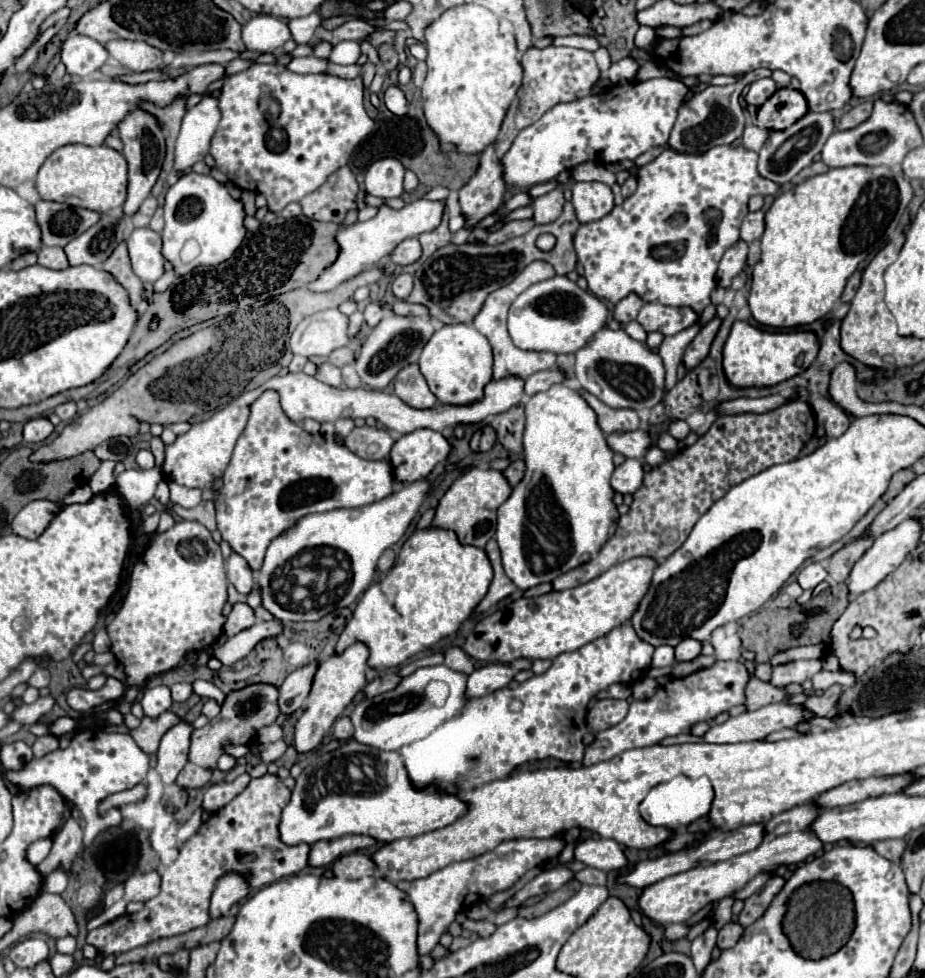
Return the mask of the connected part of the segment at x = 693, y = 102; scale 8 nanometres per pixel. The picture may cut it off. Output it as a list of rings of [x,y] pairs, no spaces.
[[[768,68],[764,70],[756,70],[752,74],[746,74],[742,80],[738,80],[736,84],[730,86],[708,86],[706,90],[694,94],[690,100],[686,100],[686,104],[680,108],[678,112],[678,120],[672,128],[668,146],[674,148],[676,152],[684,152],[684,154],[702,154],[714,146],[722,146],[722,144],[732,144],[736,138],[742,136],[744,130],[744,112],[738,104],[742,88],[746,84],[750,84],[754,78],[760,76],[770,76],[772,72]]]

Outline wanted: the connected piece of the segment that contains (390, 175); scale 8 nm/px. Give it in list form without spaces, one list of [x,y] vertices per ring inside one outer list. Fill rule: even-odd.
[[[394,158],[376,160],[366,172],[366,180],[364,180],[366,192],[370,192],[372,196],[378,196],[378,198],[384,198],[384,200],[402,196],[404,172],[406,170],[400,160],[394,160]]]

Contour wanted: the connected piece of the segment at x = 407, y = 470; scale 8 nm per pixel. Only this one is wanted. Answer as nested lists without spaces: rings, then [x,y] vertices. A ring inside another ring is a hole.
[[[430,428],[414,430],[394,442],[390,452],[390,464],[394,482],[408,484],[426,478],[438,462],[444,462],[450,454],[448,440]]]

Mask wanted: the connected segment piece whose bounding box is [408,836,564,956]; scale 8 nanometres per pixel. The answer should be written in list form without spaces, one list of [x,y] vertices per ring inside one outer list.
[[[552,836],[552,838],[520,838],[520,840],[504,840],[494,850],[484,852],[476,858],[452,862],[446,868],[414,880],[410,884],[410,900],[418,912],[420,928],[418,928],[418,954],[430,954],[440,936],[446,932],[450,922],[454,922],[456,914],[466,908],[466,904],[488,900],[492,894],[508,890],[514,886],[514,882],[524,876],[530,868],[540,866],[552,858],[556,858],[564,848],[564,838]]]

